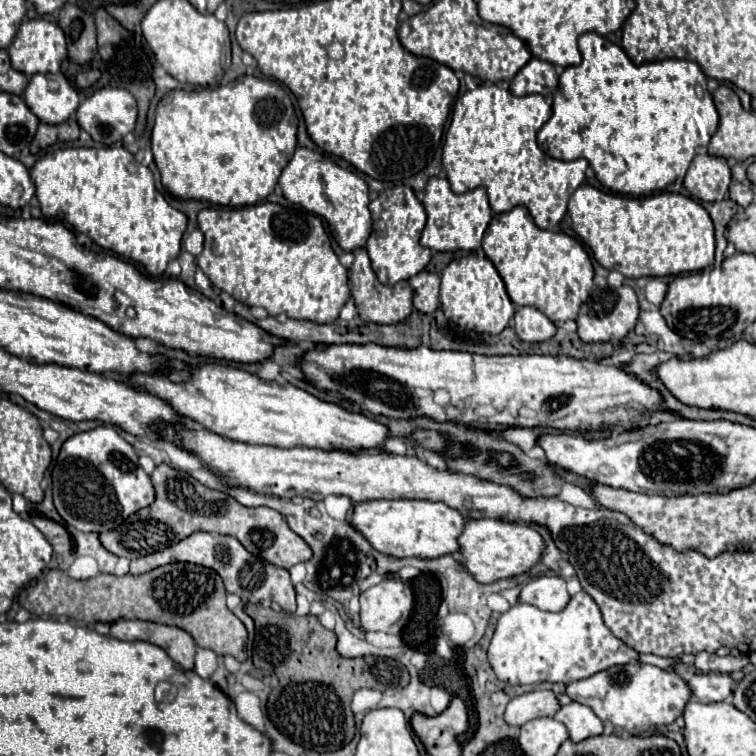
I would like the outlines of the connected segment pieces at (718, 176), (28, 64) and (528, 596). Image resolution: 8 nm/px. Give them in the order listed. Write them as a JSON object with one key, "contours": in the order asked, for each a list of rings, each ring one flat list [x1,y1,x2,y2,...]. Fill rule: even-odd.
{"contours":[[[698,154,688,168,684,186,694,198,702,202,716,202,726,196,730,178,730,166,726,158]],[[34,18,20,24,18,34,8,48,12,68,32,76,38,72,52,72,60,70,62,60,68,56,66,38,58,24]],[[538,576,530,580,520,592,520,602,534,604,548,612,564,610,568,600,570,594,566,590,566,580,560,576]]]}

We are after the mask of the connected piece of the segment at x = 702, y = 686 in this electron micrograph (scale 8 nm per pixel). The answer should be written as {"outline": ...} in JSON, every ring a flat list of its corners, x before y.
{"outline":[[696,674,688,680,694,696,708,704,708,702,724,702,732,698,734,680,728,674]]}

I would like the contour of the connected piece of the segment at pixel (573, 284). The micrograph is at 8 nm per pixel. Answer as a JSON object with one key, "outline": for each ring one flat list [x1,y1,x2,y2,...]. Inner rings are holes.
{"outline":[[516,206,508,212,494,214,484,234,482,248,494,262,516,306,534,306,554,322,557,331,577,332,578,310,592,292,594,268,588,252,576,238,538,228,528,208]]}

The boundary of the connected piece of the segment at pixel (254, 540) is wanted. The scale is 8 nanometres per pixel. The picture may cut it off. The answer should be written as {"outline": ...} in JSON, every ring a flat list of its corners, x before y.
{"outline":[[168,464,156,466,156,470,152,472,152,484,156,488,156,500,152,506,134,512,128,520,122,522,120,528,100,534,100,542,112,554,130,560,140,558,164,550,184,540,186,536,202,530,202,532,218,532,218,534,234,536,242,542,242,546,248,552,286,570,298,562,306,562,312,558,312,550,308,548,308,544,304,544,304,540,288,528,284,516,280,516,280,512,272,508,266,506,246,508,226,492,206,488,190,474,178,472]]}

